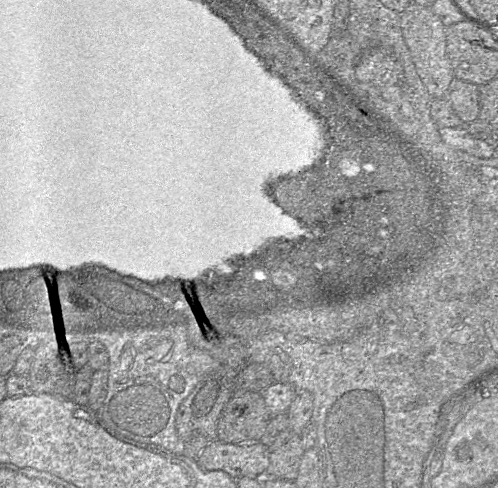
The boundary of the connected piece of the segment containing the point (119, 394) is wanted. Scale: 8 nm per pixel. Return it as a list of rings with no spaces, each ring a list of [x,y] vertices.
[[[183,327],[84,333],[84,346],[89,346],[94,342],[101,343],[109,356],[108,393],[101,409],[96,411],[101,421],[113,430],[115,437],[121,441],[130,444],[156,445],[183,456],[183,444],[175,425],[179,406],[204,376],[217,371],[222,364],[206,352],[193,346],[188,341]]]

